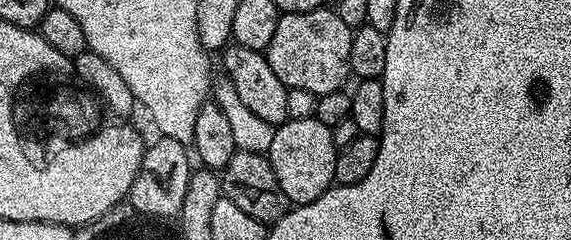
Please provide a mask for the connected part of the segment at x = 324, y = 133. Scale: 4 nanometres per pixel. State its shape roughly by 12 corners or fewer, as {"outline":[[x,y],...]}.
{"outline":[[315,116],[278,126],[266,157],[292,206],[332,188],[337,150]]}

